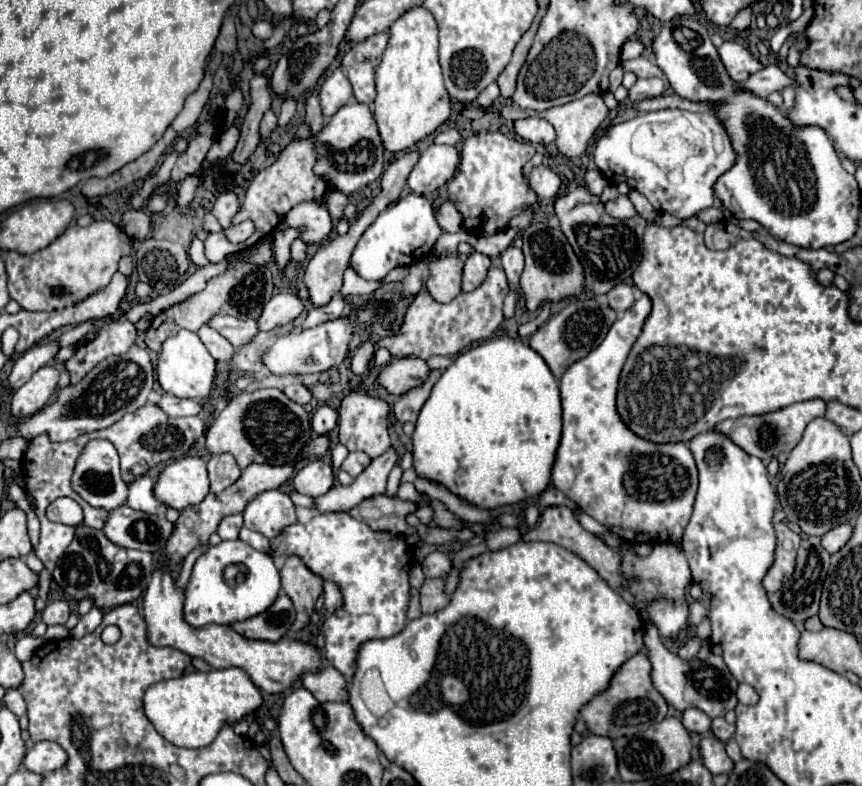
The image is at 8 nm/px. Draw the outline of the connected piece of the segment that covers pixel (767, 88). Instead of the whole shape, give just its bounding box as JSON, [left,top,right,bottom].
[736,64,794,98]

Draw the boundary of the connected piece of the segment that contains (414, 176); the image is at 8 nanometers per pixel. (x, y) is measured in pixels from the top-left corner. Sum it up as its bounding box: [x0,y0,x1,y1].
[408,146,460,196]

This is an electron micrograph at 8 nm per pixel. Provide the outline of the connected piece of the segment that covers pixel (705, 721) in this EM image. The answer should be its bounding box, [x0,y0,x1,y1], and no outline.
[682,708,710,734]

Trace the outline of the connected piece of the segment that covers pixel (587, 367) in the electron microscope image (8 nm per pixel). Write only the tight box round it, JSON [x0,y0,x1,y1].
[552,294,698,542]

